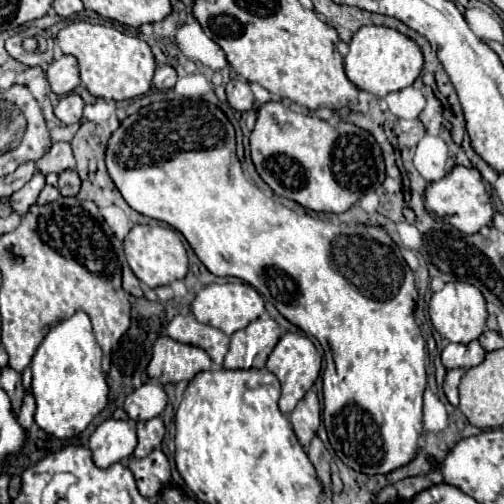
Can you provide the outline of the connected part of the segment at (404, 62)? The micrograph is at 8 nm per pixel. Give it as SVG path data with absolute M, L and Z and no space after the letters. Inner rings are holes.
M366 25L360 27L352 41L350 41L350 51L344 57L344 71L346 77L360 87L362 91L386 97L388 93L400 91L416 81L424 65L422 51L416 41L400 33L398 29L392 27L382 27L382 25Z

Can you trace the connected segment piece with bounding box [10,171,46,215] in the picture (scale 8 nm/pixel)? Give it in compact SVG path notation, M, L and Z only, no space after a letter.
M36 171L34 177L32 177L20 191L16 191L16 193L10 197L10 203L12 203L12 207L14 207L16 213L20 213L20 215L26 215L26 213L28 213L30 205L36 203L40 191L42 191L44 185L46 185L44 179L46 179L46 177L44 177L40 171Z

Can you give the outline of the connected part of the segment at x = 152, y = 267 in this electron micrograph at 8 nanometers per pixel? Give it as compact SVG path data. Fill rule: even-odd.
M164 223L132 227L124 239L124 253L134 275L148 287L170 285L176 279L184 279L188 273L188 257L180 234Z

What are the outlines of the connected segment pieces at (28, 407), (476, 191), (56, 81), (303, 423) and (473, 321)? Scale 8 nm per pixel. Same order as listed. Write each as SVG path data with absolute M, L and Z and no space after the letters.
M26 393L24 401L22 401L22 407L20 407L20 413L18 413L18 419L20 419L22 427L30 429L30 425L34 423L34 409L36 409L34 397L32 397L32 393Z
M460 165L454 167L444 179L430 183L424 197L426 197L426 209L430 213L434 213L436 217L444 219L446 223L464 233L478 233L482 227L492 223L492 217L496 213L486 183L478 169L468 169Z
M62 55L62 57L54 59L48 65L46 77L48 77L48 83L56 95L64 97L64 95L72 93L80 85L76 59L72 55Z
M310 389L298 401L298 405L294 407L294 411L288 417L290 417L290 423L292 423L300 443L304 447L308 447L308 443L312 441L312 435L316 435L316 431L320 427L320 401L318 401L316 391Z
M464 281L446 283L442 291L436 291L430 299L428 313L430 313L434 329L442 337L450 339L452 343L470 343L472 339L478 339L486 327L486 317L488 317L486 301L480 295L480 289L472 287L470 283L464 283Z

